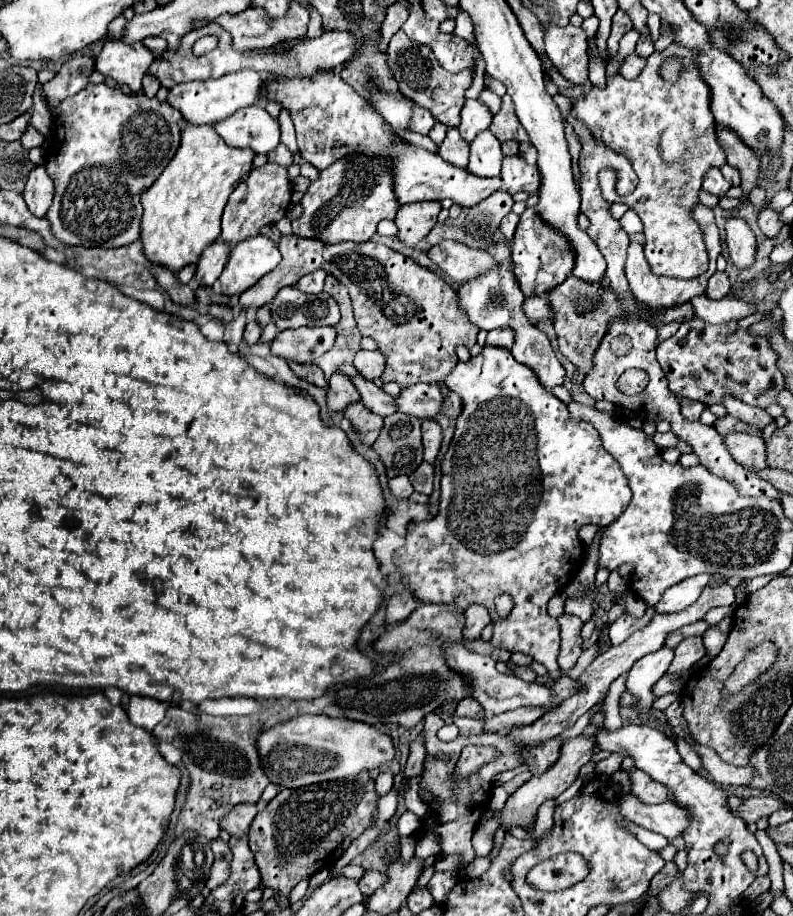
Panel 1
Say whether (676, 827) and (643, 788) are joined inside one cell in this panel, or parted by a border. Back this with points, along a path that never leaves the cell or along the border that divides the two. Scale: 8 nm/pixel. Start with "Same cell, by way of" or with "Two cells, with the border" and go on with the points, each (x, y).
Two cells, with the border (630, 793), (633, 793), (633, 796), (638, 797), (638, 799), (640, 799), (642, 803), (647, 804), (658, 804), (665, 803), (666, 801), (671, 801)

